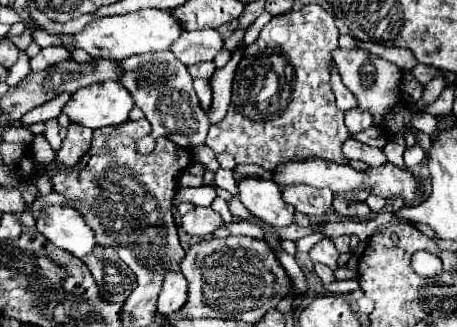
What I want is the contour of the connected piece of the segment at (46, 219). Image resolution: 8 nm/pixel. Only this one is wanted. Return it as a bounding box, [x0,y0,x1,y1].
[37,207,95,259]

